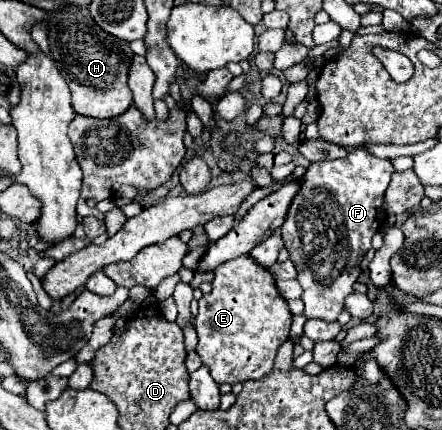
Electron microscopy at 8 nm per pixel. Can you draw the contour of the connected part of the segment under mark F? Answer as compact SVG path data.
M351 149L349 155L343 159L311 163L311 167L301 177L303 187L293 199L287 219L281 225L281 237L285 241L285 249L291 253L291 261L299 269L297 281L303 287L301 299L305 303L307 319L337 321L337 315L345 309L345 297L353 291L353 285L361 273L359 263L363 255L371 249L371 239L381 229L381 221L385 221L383 197L393 171L395 169L389 159L379 159L367 149Z

